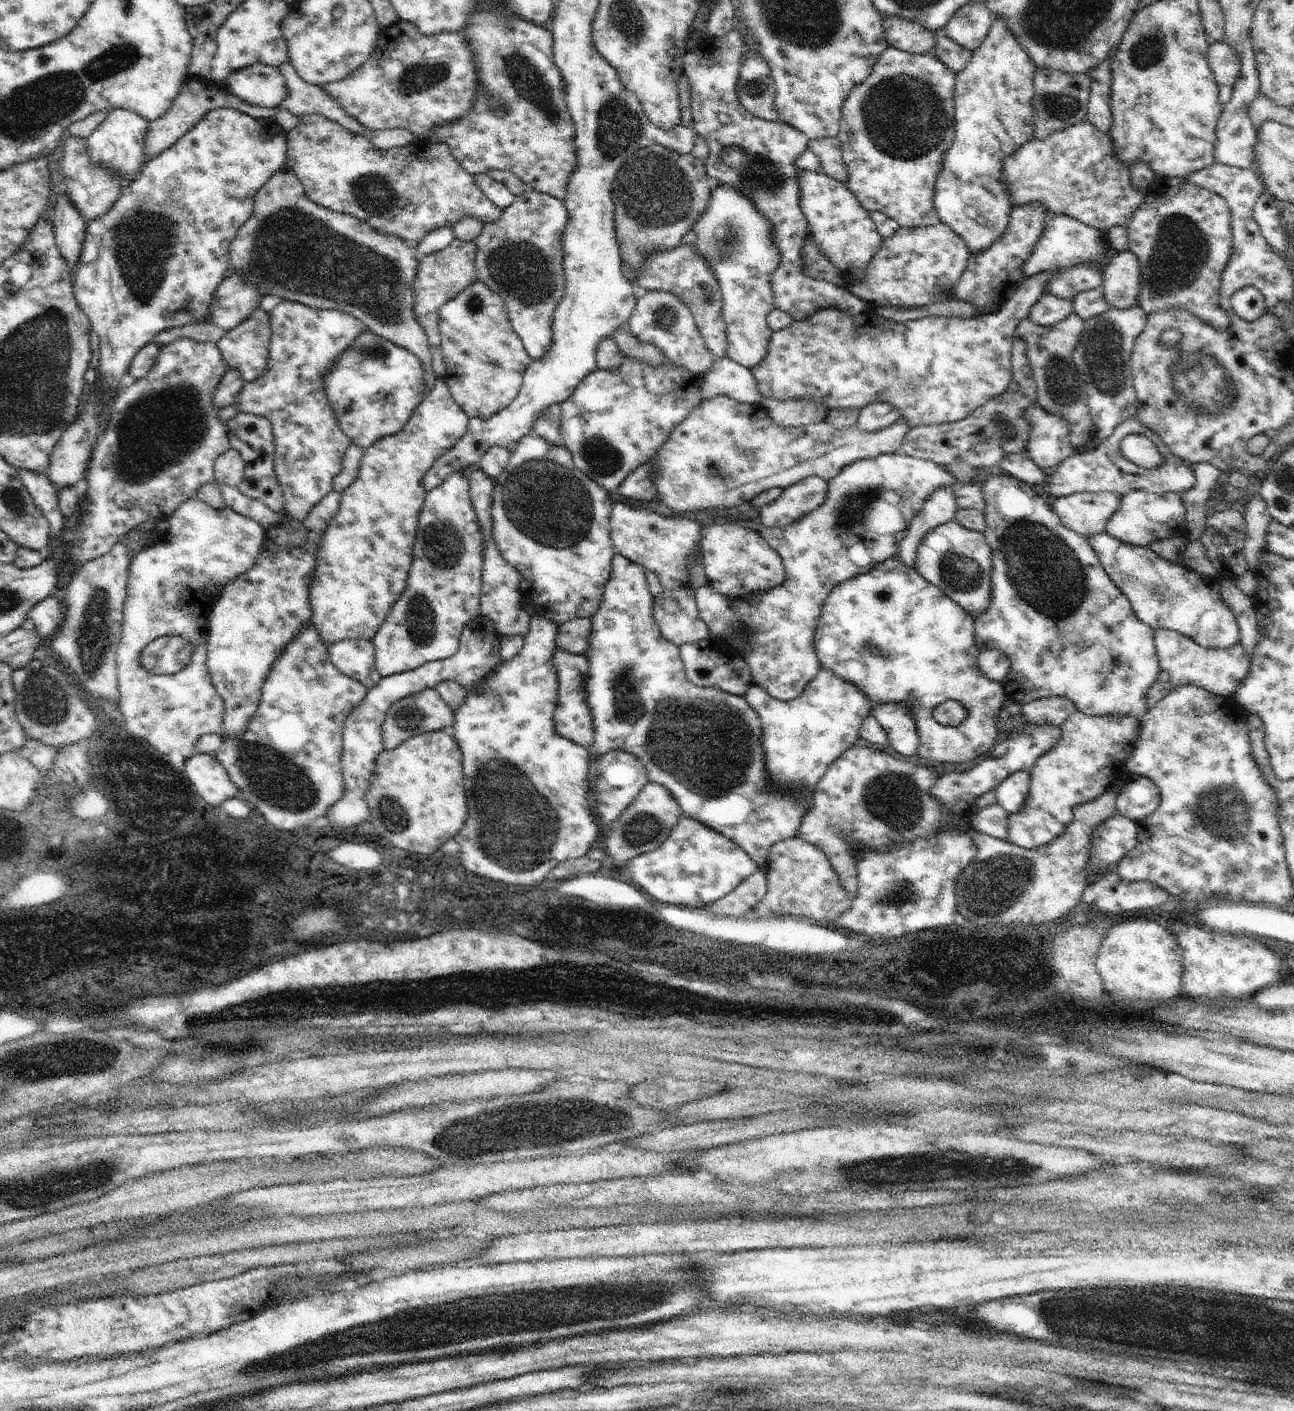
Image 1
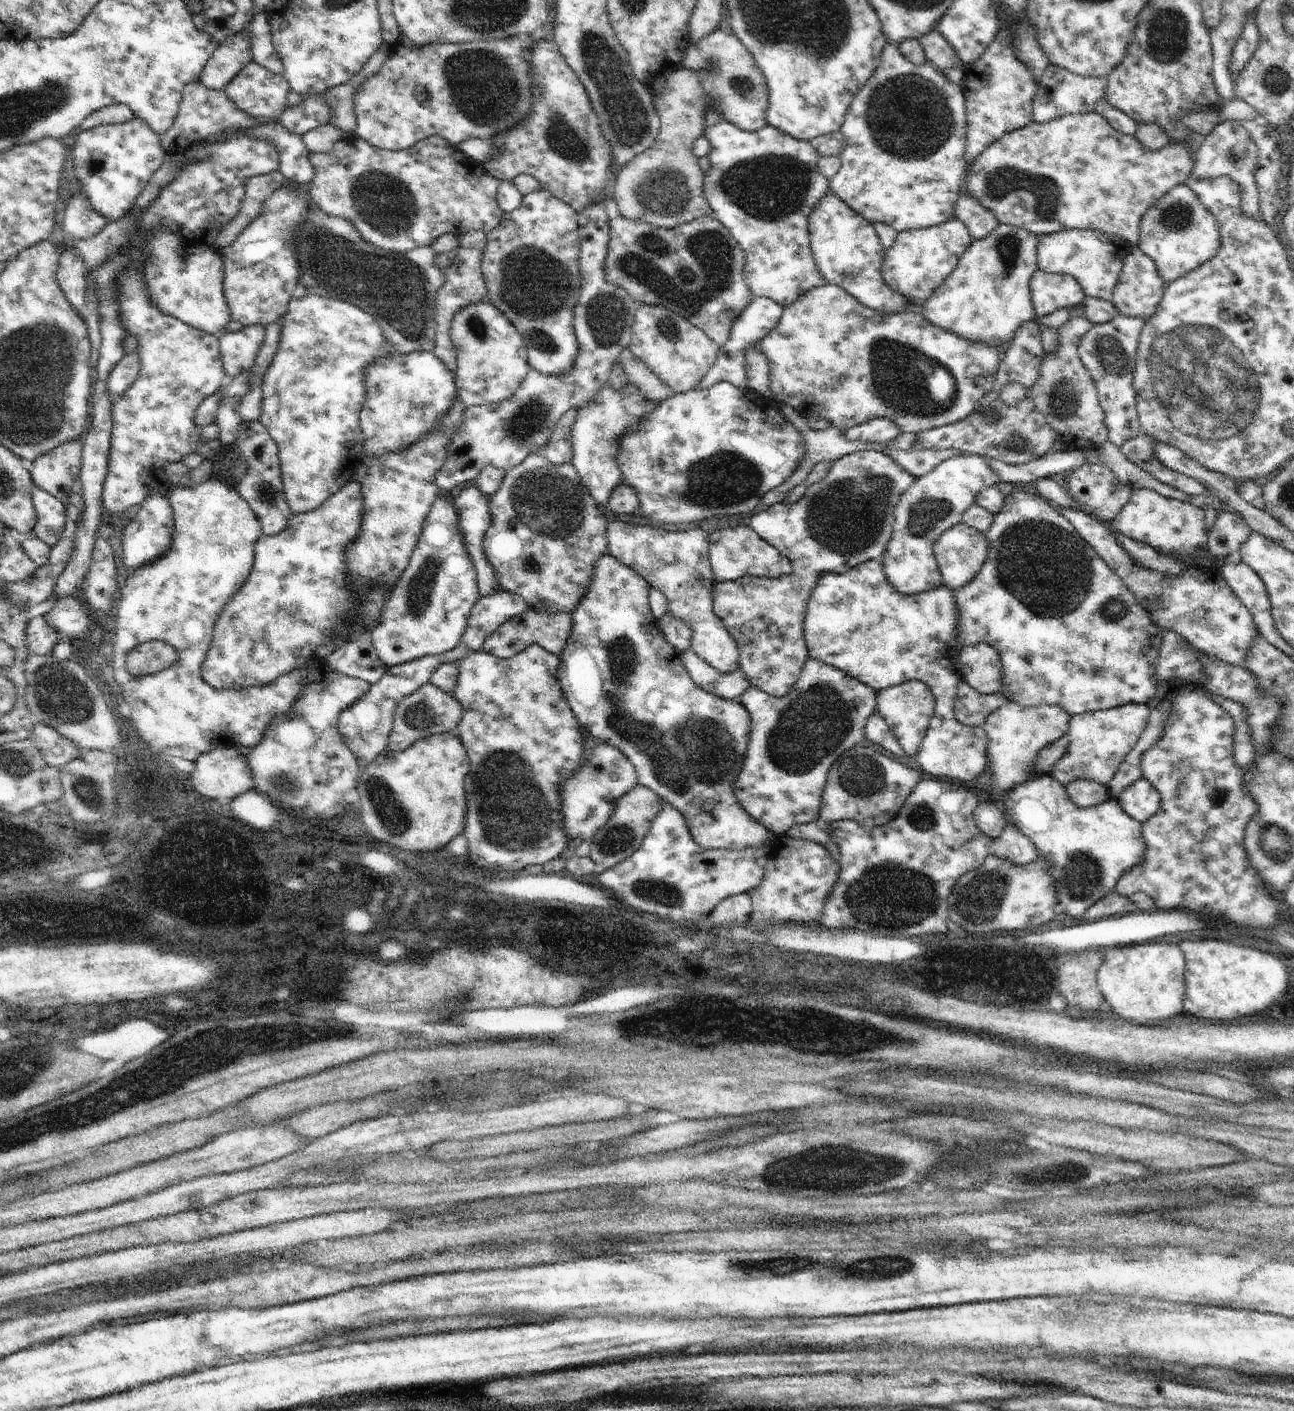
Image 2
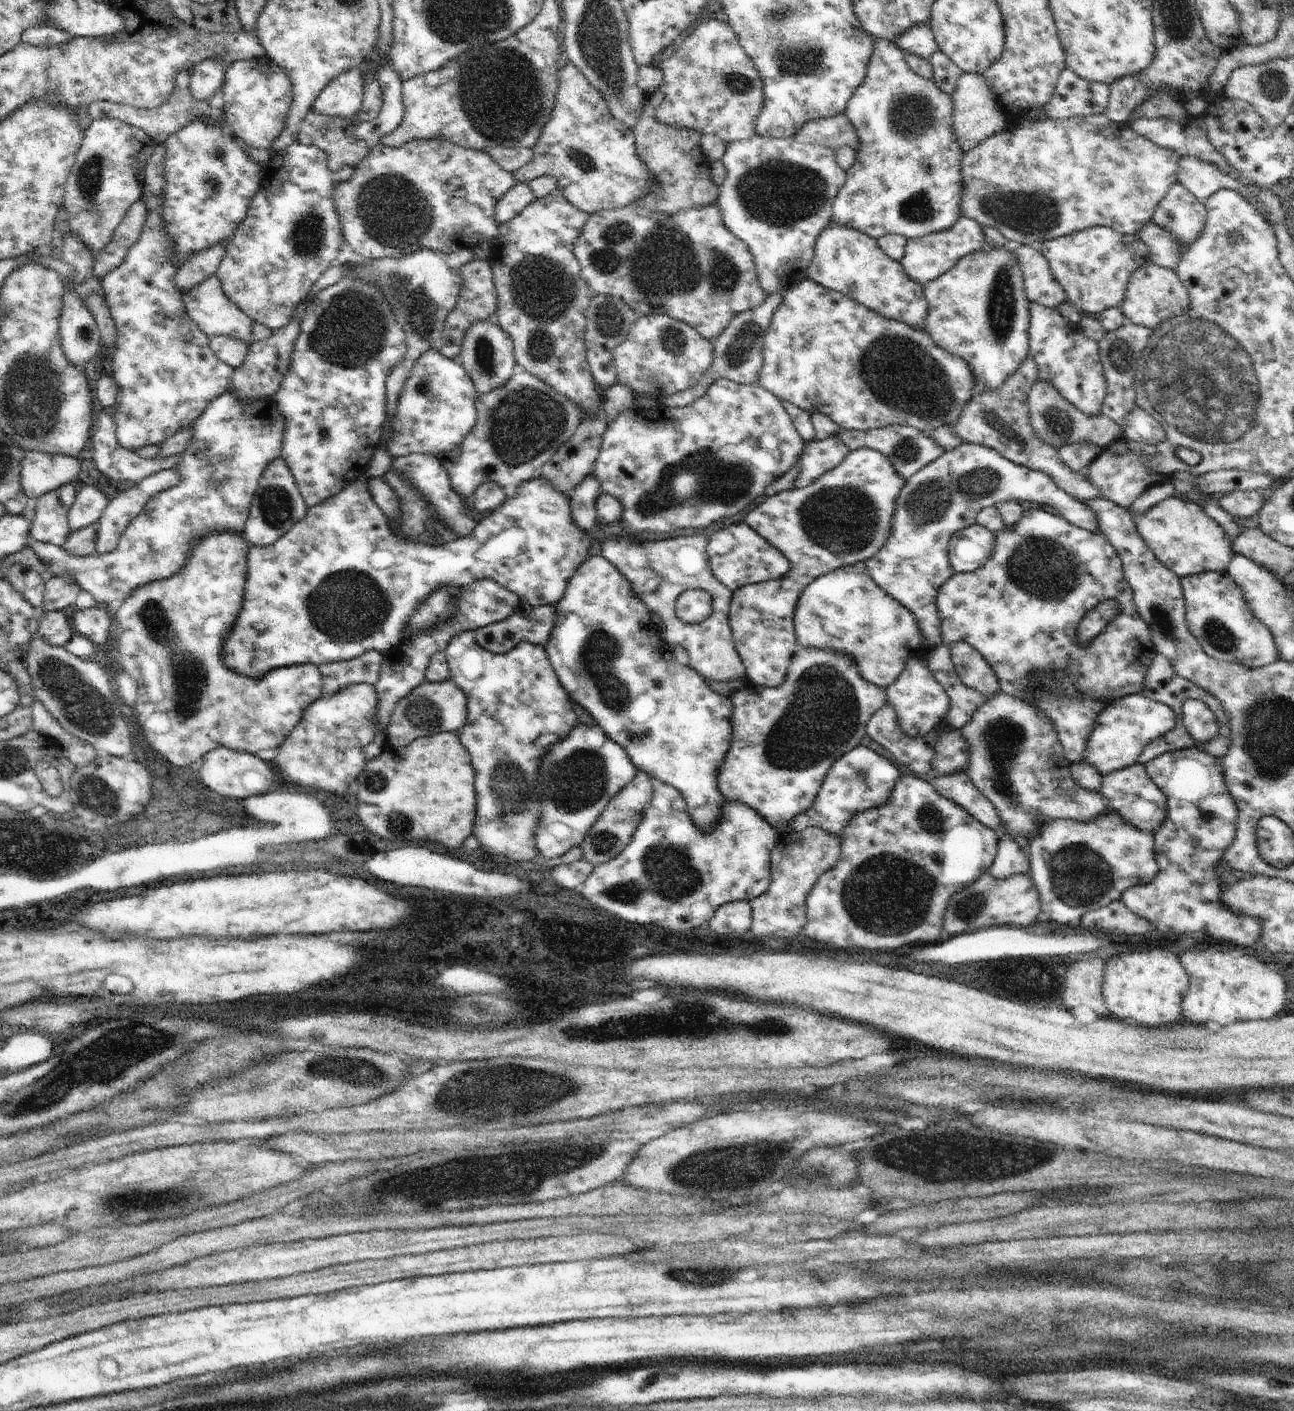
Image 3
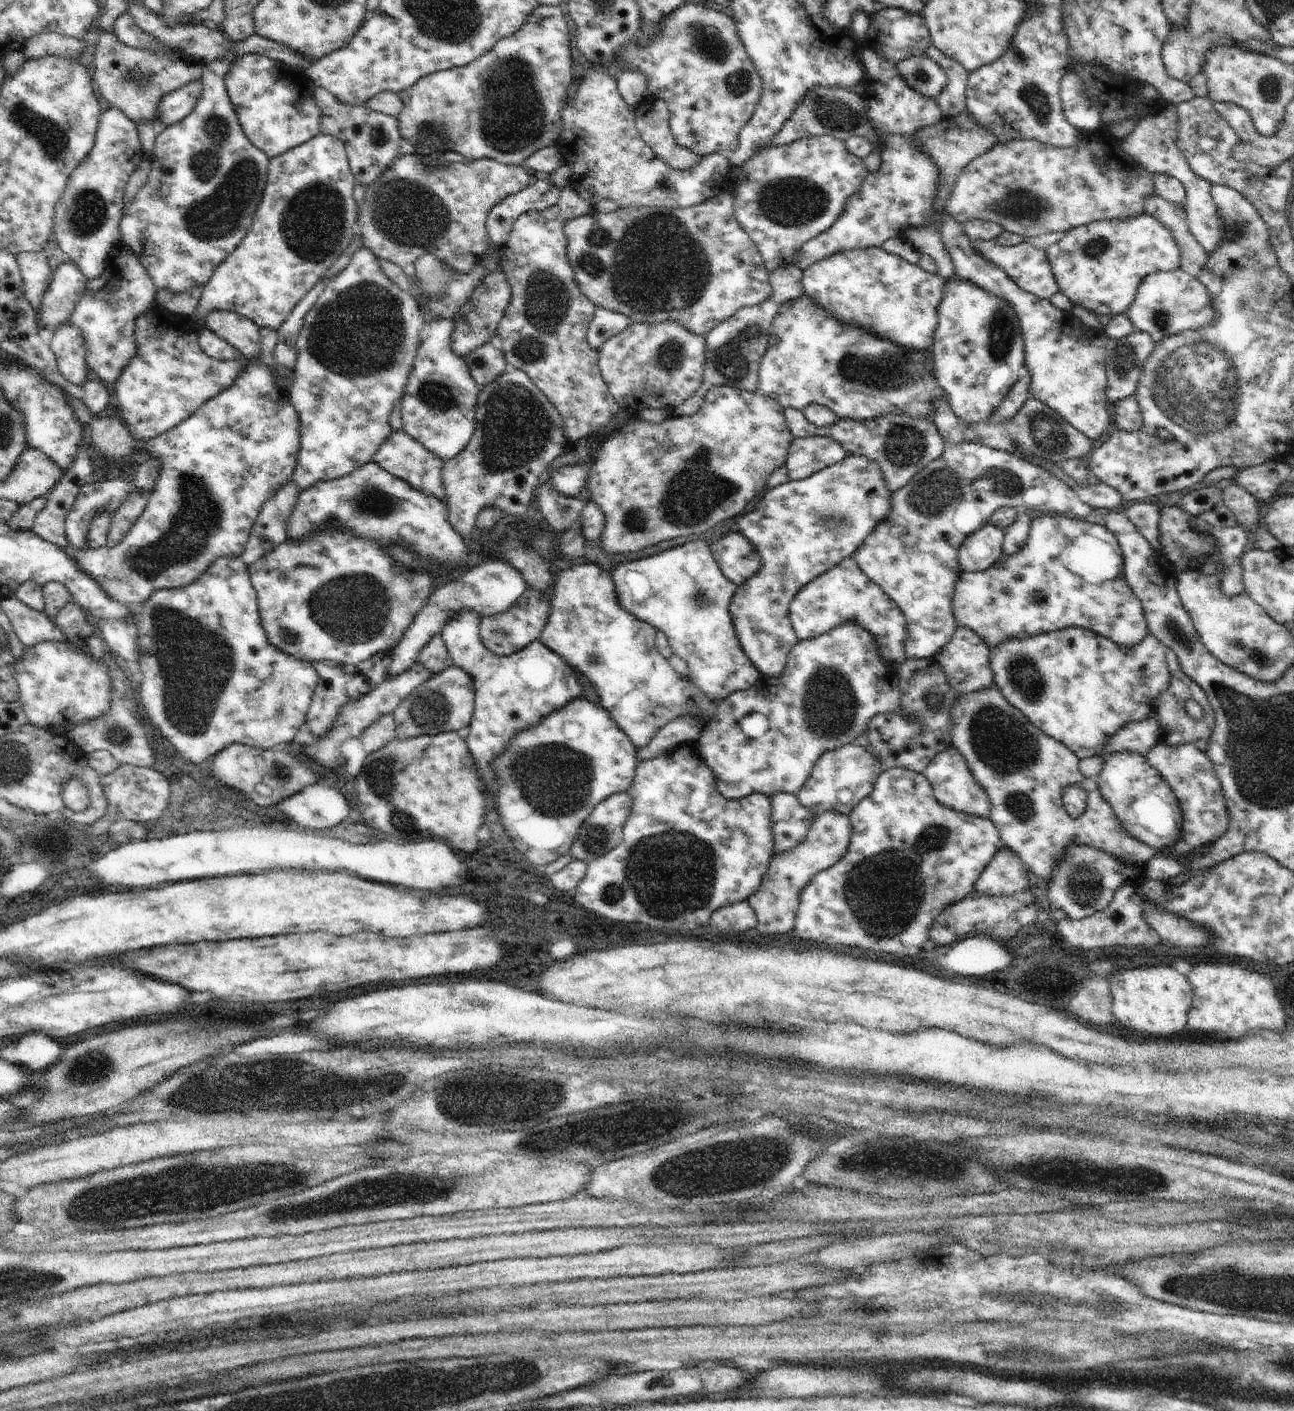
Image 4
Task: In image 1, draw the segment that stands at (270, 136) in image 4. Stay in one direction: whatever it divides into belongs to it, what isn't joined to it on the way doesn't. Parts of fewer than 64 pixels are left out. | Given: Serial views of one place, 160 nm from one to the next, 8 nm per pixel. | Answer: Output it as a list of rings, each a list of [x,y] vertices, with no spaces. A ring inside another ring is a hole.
[[[254,63],[233,72],[224,82],[230,94],[241,98],[249,105],[273,109],[287,97],[287,82],[278,67]]]

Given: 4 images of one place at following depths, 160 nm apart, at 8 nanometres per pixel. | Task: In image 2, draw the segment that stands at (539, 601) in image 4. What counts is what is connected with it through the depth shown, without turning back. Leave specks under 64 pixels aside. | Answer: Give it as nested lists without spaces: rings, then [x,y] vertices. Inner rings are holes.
[[[529,608],[525,613],[516,615],[514,618],[510,618],[509,621],[502,623],[502,626],[486,639],[483,650],[486,653],[493,654],[495,657],[508,660],[522,652],[527,646],[536,643],[542,646],[543,649],[560,655],[571,633],[572,621],[570,613],[556,613],[548,616]]]

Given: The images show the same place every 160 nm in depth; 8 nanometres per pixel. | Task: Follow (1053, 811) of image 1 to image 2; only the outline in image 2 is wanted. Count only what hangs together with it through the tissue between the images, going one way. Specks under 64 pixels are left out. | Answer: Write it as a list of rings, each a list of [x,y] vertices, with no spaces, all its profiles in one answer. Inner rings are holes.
[[[1130,703],[1110,710],[1072,715],[1066,734],[1069,738],[1066,752],[1054,763],[1049,774],[1064,788],[1078,779],[1107,784],[1147,729],[1150,713],[1148,705]],[[1010,821],[992,845],[992,854],[1011,860],[1013,865],[1025,865],[1039,858],[1036,845]]]

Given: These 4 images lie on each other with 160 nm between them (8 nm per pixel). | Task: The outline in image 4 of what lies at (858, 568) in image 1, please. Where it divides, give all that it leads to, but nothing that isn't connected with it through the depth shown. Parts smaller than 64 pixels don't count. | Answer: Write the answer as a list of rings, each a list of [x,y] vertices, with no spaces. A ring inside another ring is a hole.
[[[847,455],[838,464],[824,468],[800,481],[789,481],[766,492],[760,504],[737,520],[736,528],[750,546],[758,552],[762,570],[754,572],[752,578],[737,587],[729,612],[742,644],[744,654],[762,672],[762,679],[776,680],[784,671],[790,650],[799,642],[788,616],[792,598],[806,584],[814,581],[824,572],[834,568],[844,558],[851,558],[854,550],[862,546],[862,540],[874,530],[890,512],[891,492],[884,482],[878,462],[858,455]]]

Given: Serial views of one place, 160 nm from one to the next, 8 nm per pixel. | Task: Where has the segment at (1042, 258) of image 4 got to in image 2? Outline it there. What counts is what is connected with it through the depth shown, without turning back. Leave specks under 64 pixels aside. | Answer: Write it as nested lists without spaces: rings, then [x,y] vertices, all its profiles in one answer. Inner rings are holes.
[[[1037,269],[1029,287],[1036,319],[1062,307],[1075,307],[1086,297],[1082,285],[1068,273],[1047,273]]]

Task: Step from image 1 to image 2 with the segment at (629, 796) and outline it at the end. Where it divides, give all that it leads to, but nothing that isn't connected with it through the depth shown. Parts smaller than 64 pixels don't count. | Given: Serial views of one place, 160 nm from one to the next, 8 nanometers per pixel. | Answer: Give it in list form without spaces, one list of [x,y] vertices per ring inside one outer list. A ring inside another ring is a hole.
[[[602,742],[594,747],[591,758],[583,758],[577,772],[561,785],[563,825],[571,842],[591,840],[608,822],[617,802],[637,784],[634,763],[619,748]]]

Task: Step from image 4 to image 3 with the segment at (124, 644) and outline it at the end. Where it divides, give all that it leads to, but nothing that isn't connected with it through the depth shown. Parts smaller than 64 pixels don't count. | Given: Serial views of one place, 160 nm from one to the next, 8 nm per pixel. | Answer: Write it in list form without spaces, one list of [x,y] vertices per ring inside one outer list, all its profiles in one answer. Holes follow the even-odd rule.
[[[86,608],[76,610],[71,617],[72,629],[77,635],[90,638],[99,649],[110,649],[112,645],[109,636],[112,620],[105,610],[100,608]]]

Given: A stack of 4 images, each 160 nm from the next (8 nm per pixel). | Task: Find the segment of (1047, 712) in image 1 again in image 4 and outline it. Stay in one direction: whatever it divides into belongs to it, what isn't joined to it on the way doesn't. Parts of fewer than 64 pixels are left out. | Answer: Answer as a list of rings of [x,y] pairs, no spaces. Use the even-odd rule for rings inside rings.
[[[992,686],[976,692],[962,693],[950,708],[952,718],[951,746],[964,758],[976,782],[986,791],[991,802],[989,819],[998,829],[1002,845],[1010,847],[1022,860],[1029,872],[1046,879],[1051,877],[1057,860],[1070,845],[1093,846],[1105,850],[1120,860],[1128,859],[1136,868],[1144,868],[1157,850],[1131,836],[1120,824],[1110,803],[1102,796],[1099,784],[1086,778],[1079,769],[1079,758],[1065,744],[1043,733],[1015,709],[998,688]],[[1072,784],[1082,786],[1087,792],[1087,807],[1078,819],[1072,819],[1064,809],[1062,794]]]

